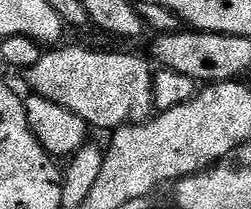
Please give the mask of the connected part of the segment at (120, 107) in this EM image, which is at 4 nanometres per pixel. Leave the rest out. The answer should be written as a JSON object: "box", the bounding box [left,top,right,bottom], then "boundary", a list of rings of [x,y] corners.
{"box":[26,47,156,131],"boundary":[[[52,47],[41,52],[38,63],[26,70],[28,85],[35,96],[50,99],[66,111],[74,111],[93,130],[115,131],[123,125],[138,125],[153,116],[156,100],[152,90],[154,69],[147,60],[132,53],[103,53],[100,49]]]}

